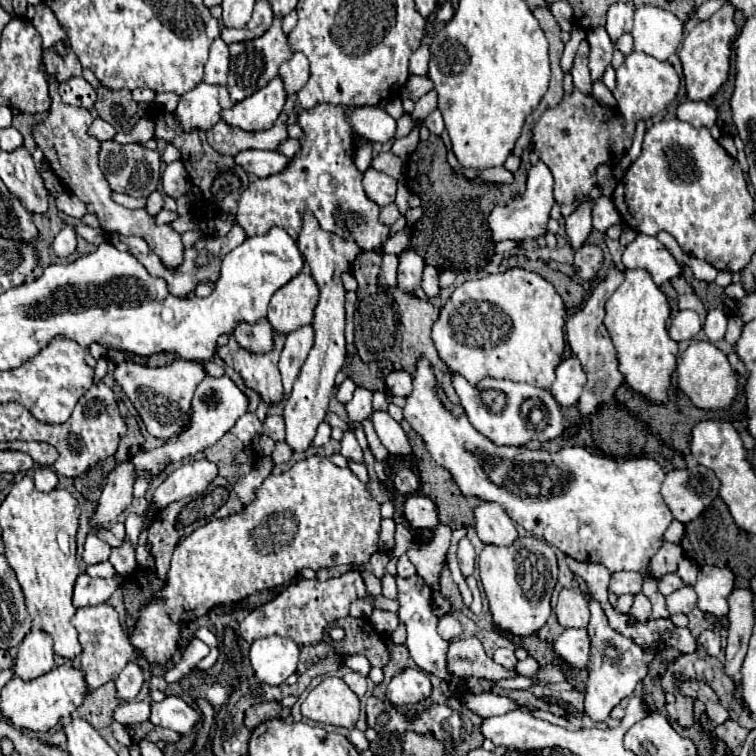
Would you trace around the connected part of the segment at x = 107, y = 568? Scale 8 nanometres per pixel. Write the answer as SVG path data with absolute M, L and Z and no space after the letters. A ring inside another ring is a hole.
M101 562L101 564L95 564L95 566L87 566L85 570L91 578L109 578L115 574L113 566L109 562Z

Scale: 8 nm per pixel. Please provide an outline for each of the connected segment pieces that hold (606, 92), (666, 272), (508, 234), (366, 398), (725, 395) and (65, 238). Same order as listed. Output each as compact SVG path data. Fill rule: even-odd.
M601 80L596 81L592 84L592 96L603 104L603 106L609 106L615 108L617 102L611 92Z
M637 234L637 238L623 252L625 268L643 268L651 274L655 284L671 282L681 276L681 266L673 254L653 236Z
M537 162L527 176L527 186L521 194L517 194L511 202L507 204L497 204L493 212L487 218L489 230L491 230L491 240L501 242L501 240L527 240L527 238L539 238L547 230L547 220L549 212L553 206L553 176L549 168L543 162Z
M355 388L353 392L353 398L345 404L345 412L349 416L349 422L353 424L359 424L361 420L369 418L373 408L371 408L371 396L373 392L367 390L367 388Z
M693 340L689 348L681 354L681 364L677 366L677 374L679 374L679 388L691 398L691 402L697 408L705 410L727 408L737 396L737 382L733 378L733 368L727 356L709 342Z
M65 226L65 228L57 234L57 238L55 238L55 242L53 242L53 250L55 250L57 256L65 258L65 256L69 256L69 252L73 252L75 246L77 246L77 234L75 234L75 230L73 230L71 226Z

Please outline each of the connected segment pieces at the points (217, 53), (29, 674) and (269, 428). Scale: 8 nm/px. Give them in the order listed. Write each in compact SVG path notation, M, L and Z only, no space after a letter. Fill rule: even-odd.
M217 38L209 50L209 60L205 64L203 82L225 86L227 84L227 72L229 72L229 48L221 38Z
M33 628L19 644L15 676L23 680L31 680L41 674L47 674L55 666L53 656L55 656L53 638L47 632Z
M269 416L263 422L263 434L275 442L285 441L285 424L281 416Z

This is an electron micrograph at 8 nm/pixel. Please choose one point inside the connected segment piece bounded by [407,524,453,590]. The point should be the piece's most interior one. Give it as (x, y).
(428, 561)

